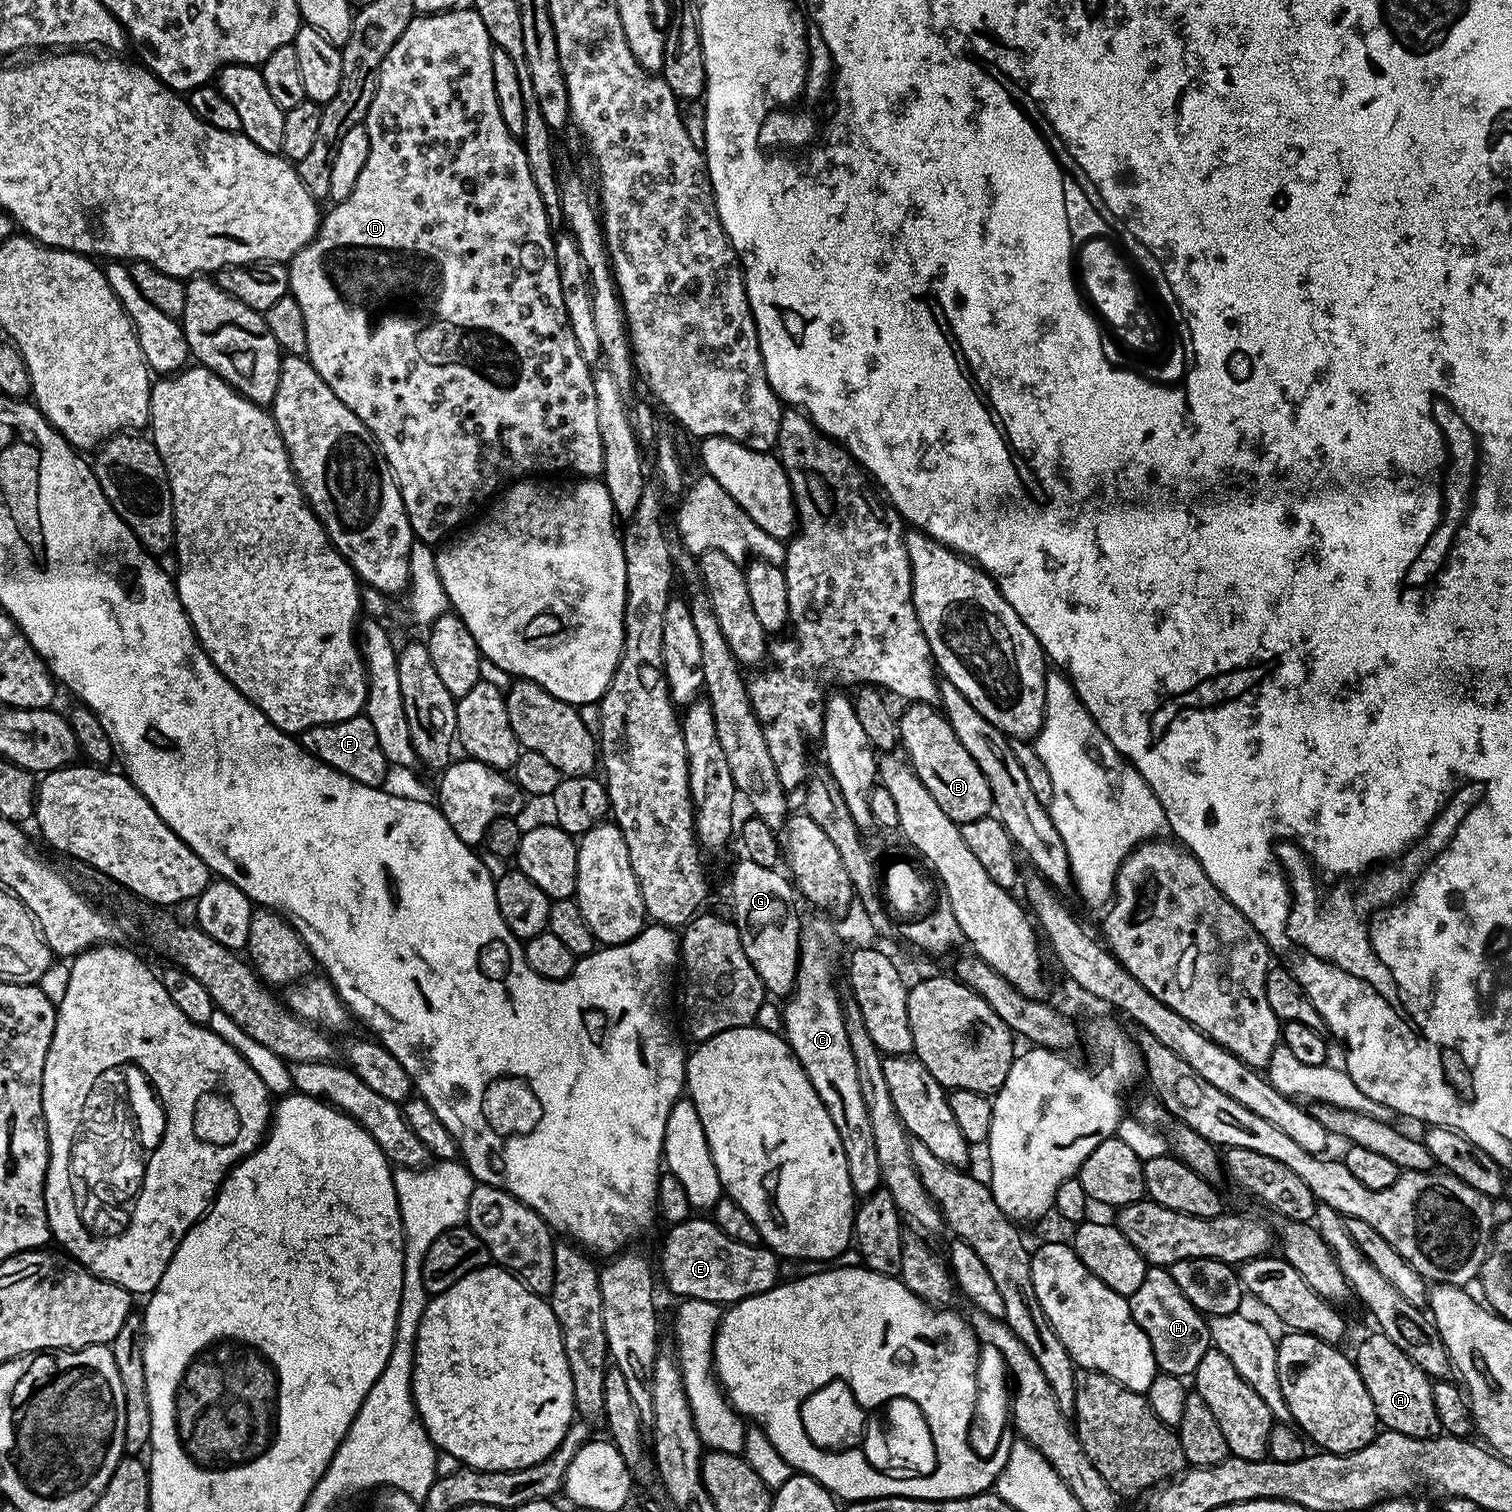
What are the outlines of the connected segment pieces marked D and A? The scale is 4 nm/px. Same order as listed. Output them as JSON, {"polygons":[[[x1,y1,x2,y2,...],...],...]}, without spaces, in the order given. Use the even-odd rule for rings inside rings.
{"polygons":[[[457,6,448,9,447,12,430,12,412,17,406,30,402,30,402,38,398,38,398,42,394,42,394,46,390,46,390,54,386,54,380,67,376,93,370,102,368,117,363,123,365,130,370,134,370,158,366,158,366,166,362,166,362,174,358,174,358,182,354,182,354,190,350,194,350,198,329,207,329,212,327,209,323,213,315,240,311,240,305,248,298,250,298,254,294,254,291,260,287,261,288,291,294,298,294,302,298,302,298,310,302,314,302,322,306,330,306,350,308,351,306,359,314,366,314,370,318,370,318,374,322,374,322,382,326,382,326,386,330,386,330,390,334,390,334,394,338,394,338,398,342,398,344,405,372,431,376,445,384,455,384,461,392,469,392,477,395,478,396,485,400,487,402,502,406,506,406,514,412,527,413,537,420,542,437,542,436,540,440,539,443,541,449,533,459,529,465,523,463,520,484,499,487,501,509,479,507,476,511,472,514,474,513,477,524,478,529,474,540,474,536,472,564,472,569,468,570,471,577,472,575,474,577,477,596,478,604,471,602,434,598,434,598,402,594,398,592,372,589,364,582,358,582,354,578,354,578,342,574,342,574,330,570,330,566,302,562,302,562,282,556,265,554,232,548,227,546,210,542,206,542,198,534,186,534,178,530,166,526,162,523,143,508,129,502,118,502,110,498,106,498,98,494,90,494,70,492,69,493,47,492,39,482,18,471,6,465,6,465,8]],[[1372,1330,1357,1346,1354,1363,1366,1386,1366,1394,1370,1394,1370,1402,1374,1402,1376,1419,1387,1431,1423,1440,1441,1435,1432,1397,1433,1381,1418,1366,1414,1366,1414,1362,1410,1362,1410,1358,1406,1358,1406,1354,1390,1342,1390,1338,1383,1336,1379,1330]]]}

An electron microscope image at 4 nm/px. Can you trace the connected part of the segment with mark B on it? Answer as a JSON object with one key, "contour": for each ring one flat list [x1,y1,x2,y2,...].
{"contour":[[909,703,905,708,908,709,898,716,898,740,902,748,904,744,903,755,922,786,930,790,930,798,942,806,942,814,959,825,989,815,993,811,990,782,986,782,986,774,978,770,978,762,970,758,966,746,958,742,958,734,954,734,948,717,931,704]]}

